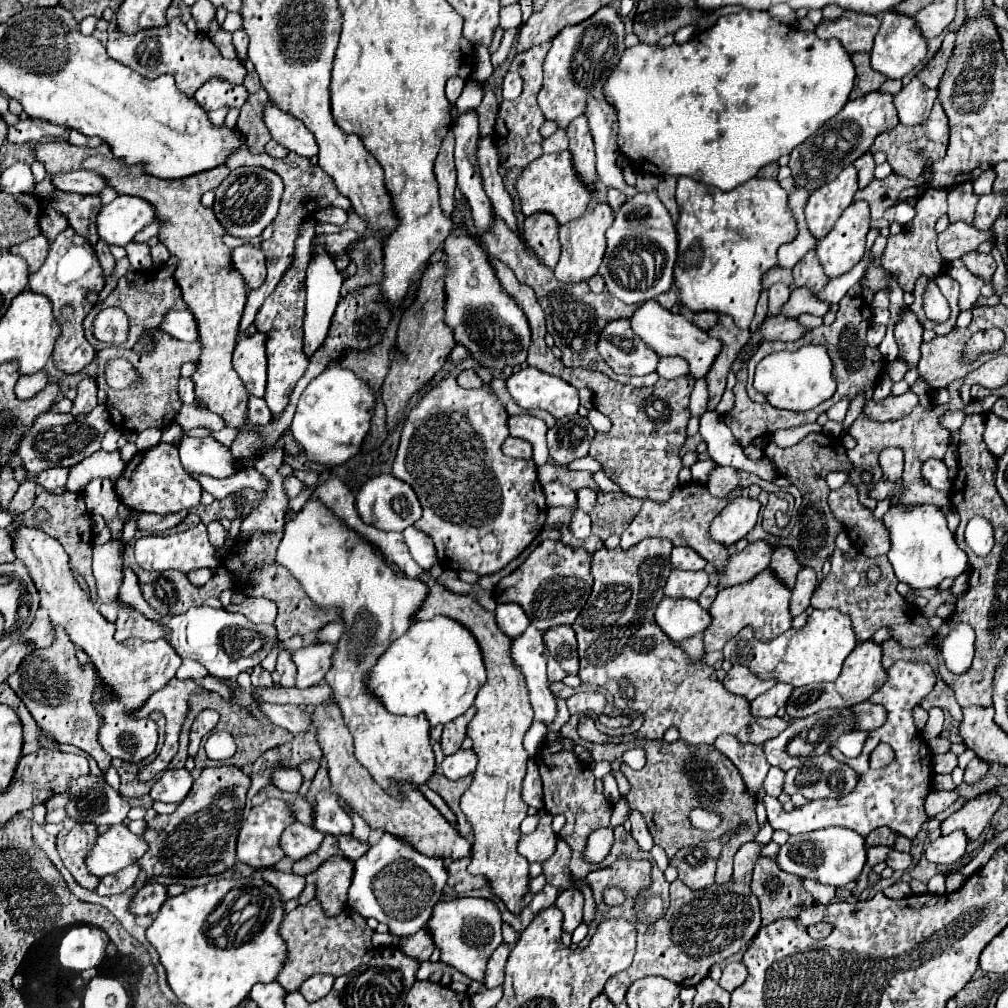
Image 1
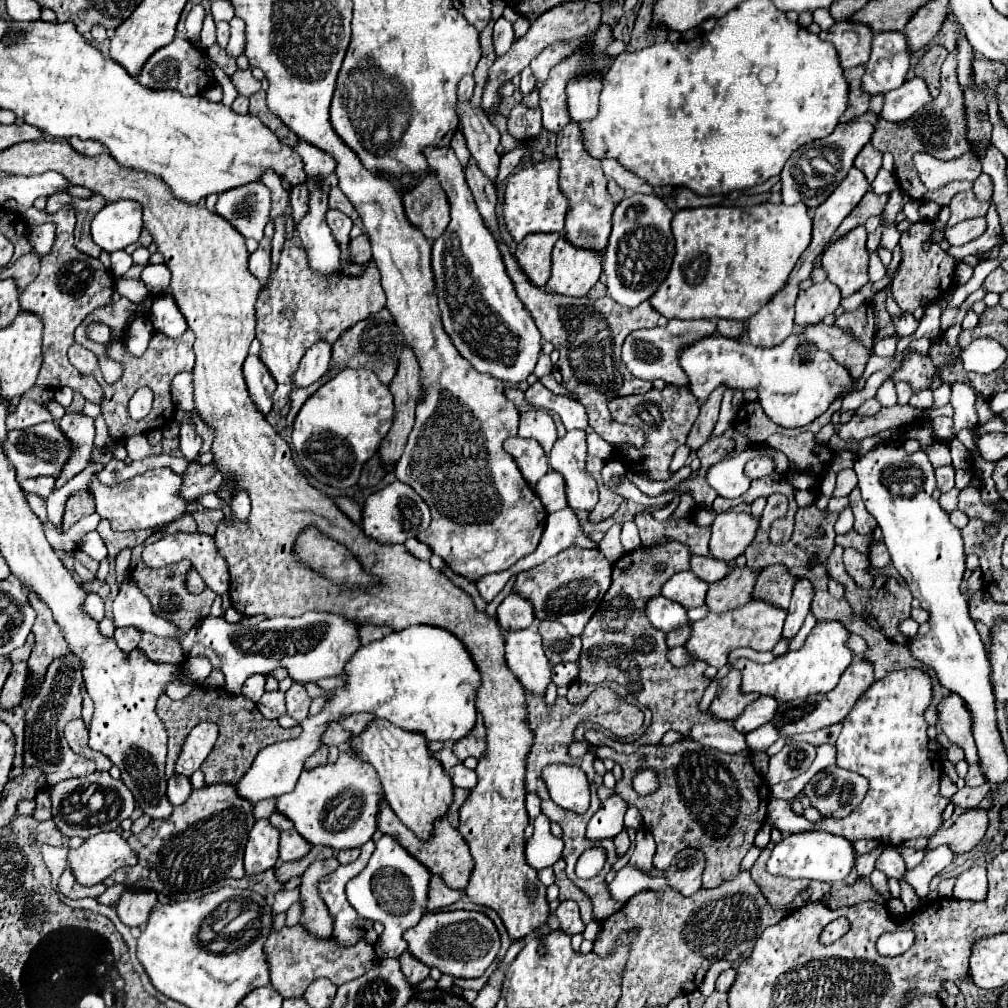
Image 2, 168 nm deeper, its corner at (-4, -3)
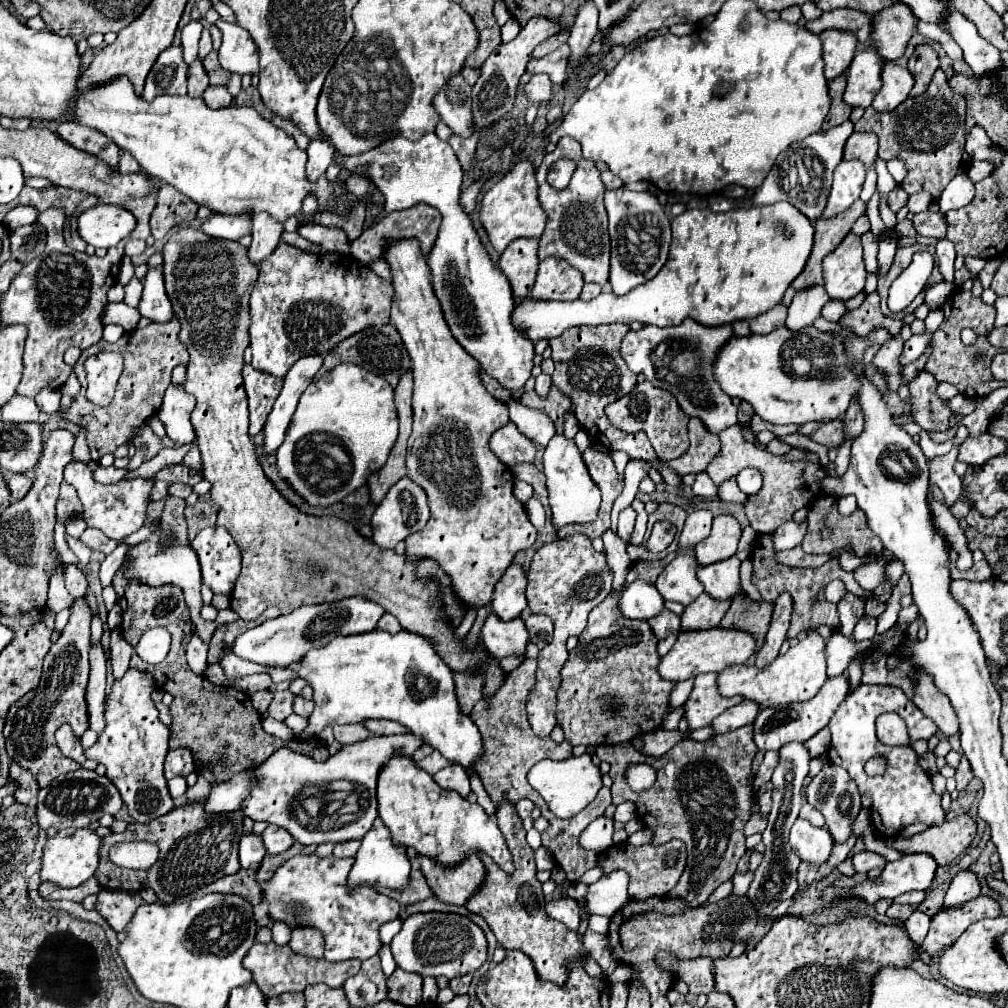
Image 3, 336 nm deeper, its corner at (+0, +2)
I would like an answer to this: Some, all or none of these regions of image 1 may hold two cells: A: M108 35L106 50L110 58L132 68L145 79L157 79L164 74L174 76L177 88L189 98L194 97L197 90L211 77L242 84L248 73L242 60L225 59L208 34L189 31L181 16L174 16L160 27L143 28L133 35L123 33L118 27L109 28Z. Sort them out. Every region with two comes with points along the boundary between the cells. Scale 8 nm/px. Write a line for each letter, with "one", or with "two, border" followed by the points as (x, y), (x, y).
A: one

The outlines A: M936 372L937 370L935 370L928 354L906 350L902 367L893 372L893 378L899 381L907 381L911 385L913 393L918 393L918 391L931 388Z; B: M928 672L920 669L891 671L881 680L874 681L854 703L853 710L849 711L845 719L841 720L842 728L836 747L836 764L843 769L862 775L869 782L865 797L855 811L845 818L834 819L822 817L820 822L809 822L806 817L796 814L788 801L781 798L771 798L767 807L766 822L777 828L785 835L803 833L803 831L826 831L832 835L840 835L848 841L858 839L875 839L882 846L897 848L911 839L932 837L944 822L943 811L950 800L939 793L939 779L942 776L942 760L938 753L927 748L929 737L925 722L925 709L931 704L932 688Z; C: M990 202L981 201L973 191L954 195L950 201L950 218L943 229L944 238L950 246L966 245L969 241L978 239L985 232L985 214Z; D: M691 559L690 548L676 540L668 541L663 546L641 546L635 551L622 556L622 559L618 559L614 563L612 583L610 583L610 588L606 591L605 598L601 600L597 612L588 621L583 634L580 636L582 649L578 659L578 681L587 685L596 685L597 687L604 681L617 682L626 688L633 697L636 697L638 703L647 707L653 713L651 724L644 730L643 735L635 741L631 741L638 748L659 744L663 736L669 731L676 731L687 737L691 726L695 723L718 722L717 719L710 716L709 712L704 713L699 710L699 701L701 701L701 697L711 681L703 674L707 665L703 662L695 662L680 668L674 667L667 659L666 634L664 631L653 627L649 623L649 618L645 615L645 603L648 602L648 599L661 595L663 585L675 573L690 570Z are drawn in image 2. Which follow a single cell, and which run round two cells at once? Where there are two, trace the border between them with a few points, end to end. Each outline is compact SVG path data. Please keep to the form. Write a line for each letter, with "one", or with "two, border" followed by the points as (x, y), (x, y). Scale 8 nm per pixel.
A: one
B: one
C: two, border (983, 216), (968, 218), (952, 225), (947, 224)
D: one

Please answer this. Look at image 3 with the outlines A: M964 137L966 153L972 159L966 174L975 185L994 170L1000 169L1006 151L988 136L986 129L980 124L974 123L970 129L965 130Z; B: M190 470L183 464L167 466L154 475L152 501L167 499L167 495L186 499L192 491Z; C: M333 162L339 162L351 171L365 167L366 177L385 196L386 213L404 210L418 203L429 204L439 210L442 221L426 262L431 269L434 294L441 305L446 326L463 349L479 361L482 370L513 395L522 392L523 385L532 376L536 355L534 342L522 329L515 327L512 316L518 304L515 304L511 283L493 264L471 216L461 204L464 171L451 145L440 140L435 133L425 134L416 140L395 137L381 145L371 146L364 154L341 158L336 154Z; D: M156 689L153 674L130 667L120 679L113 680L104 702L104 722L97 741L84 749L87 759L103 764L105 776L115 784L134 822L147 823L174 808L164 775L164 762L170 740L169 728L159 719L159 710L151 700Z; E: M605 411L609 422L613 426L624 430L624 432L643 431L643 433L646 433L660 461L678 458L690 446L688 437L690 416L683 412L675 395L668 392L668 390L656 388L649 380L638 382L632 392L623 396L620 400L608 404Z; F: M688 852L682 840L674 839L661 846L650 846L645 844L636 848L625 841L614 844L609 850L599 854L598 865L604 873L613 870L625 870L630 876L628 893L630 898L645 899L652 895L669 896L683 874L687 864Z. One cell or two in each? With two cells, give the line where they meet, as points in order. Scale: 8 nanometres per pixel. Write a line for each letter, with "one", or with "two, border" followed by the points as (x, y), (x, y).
A: two, border (971, 160), (986, 160), (993, 170)
B: two, border (188, 485), (176, 481), (166, 490), (168, 494)
C: one
D: one
E: one
F: one

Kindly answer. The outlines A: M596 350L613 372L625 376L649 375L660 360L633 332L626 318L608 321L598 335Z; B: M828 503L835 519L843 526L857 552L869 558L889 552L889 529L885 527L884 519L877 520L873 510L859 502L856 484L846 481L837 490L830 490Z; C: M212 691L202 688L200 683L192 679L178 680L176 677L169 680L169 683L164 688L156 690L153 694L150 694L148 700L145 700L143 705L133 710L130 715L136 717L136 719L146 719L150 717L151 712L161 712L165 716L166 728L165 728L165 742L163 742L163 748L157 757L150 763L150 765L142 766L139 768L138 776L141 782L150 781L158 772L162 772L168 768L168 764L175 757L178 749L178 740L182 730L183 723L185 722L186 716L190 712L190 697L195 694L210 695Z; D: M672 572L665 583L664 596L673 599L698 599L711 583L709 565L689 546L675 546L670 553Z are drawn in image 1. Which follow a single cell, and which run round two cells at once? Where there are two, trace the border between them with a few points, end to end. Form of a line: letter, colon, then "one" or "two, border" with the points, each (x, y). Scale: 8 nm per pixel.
A: one
B: one
C: one
D: two, border (672, 569), (689, 570), (706, 569)

